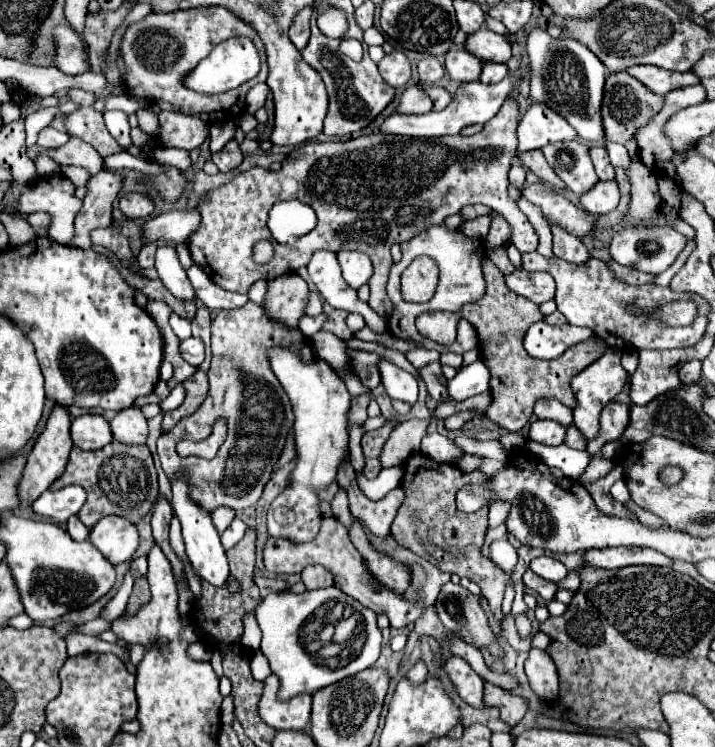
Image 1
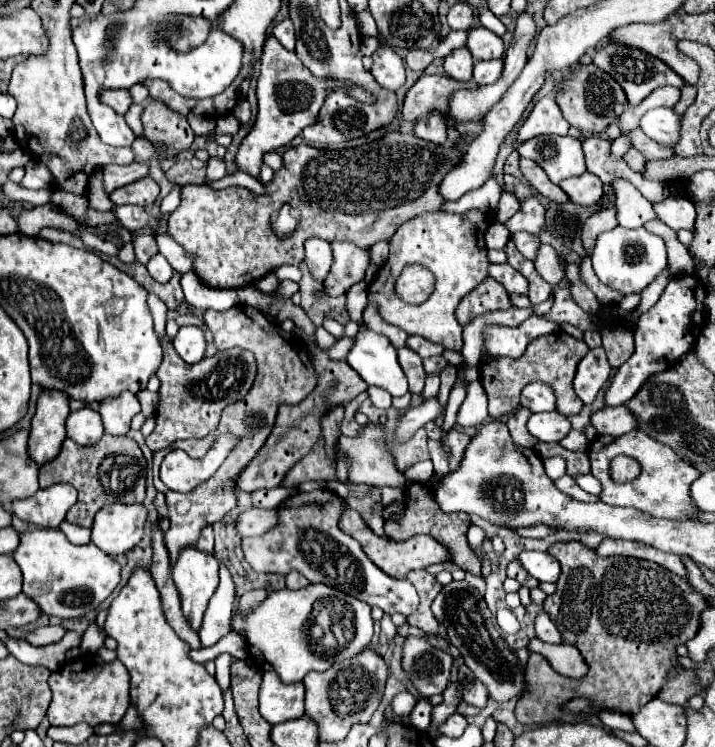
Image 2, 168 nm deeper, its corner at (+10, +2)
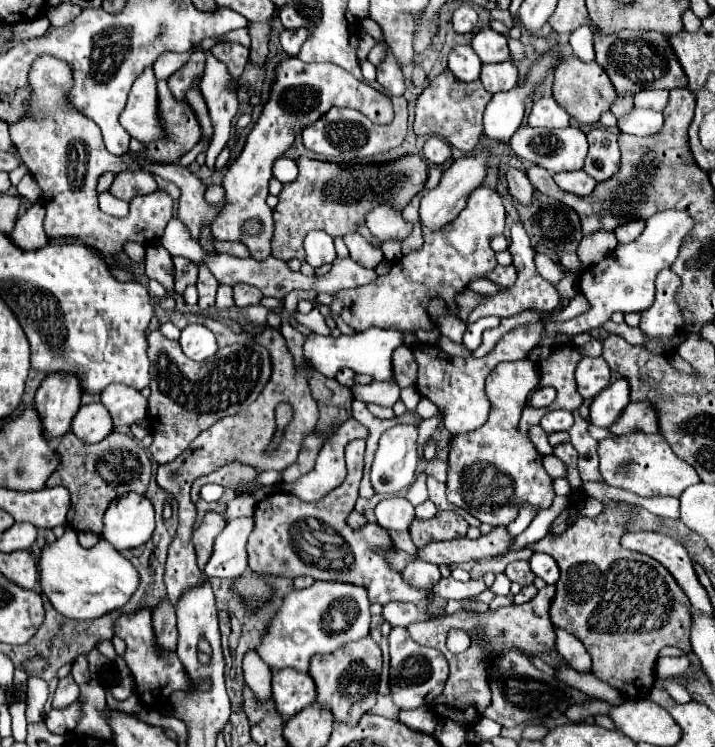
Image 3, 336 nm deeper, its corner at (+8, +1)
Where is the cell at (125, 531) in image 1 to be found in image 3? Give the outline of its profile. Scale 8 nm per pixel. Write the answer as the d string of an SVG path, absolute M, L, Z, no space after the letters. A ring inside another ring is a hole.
M127 493L111 501L105 513L103 537L117 549L131 549L147 543L155 529L153 505L145 495Z

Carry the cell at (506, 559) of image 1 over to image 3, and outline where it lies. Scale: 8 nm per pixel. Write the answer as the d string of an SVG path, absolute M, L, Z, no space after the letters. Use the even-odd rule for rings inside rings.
M529 503L519 505L517 519L515 519L513 523L509 523L509 525L507 525L507 529L511 531L511 535L513 535L513 537L517 537L519 533L523 533L523 531L529 527L529 523L535 519L535 515L537 515L537 513L539 513L539 509L537 509L535 505L529 505Z

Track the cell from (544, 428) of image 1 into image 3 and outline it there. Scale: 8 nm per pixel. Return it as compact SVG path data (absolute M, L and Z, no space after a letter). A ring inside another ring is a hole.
M563 409L549 411L549 413L543 415L543 419L541 419L541 427L545 429L545 433L569 431L571 425L573 425L573 415L571 415L569 411L563 411Z

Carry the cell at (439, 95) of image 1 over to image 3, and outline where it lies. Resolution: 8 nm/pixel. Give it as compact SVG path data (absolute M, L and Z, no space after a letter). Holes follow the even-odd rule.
M429 137L425 141L425 147L423 147L423 155L429 163L433 165L443 165L449 157L451 157L451 147L439 139L439 137Z

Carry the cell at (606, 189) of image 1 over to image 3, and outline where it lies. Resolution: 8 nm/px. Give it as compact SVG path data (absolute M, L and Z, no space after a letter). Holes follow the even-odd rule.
M563 171L563 173L555 173L553 175L553 181L563 189L563 191L569 191L569 193L575 193L579 197L585 197L589 195L597 181L593 177L587 177L585 171Z

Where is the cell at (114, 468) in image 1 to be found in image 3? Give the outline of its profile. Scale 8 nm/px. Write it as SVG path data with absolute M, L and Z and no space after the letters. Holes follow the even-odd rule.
M65 433L57 443L61 455L59 469L49 477L47 487L63 485L71 493L71 509L67 515L67 525L75 531L89 531L95 535L103 533L103 513L115 497L129 491L147 491L151 461L149 455L139 447L135 439L123 433L111 433L101 443L89 445L79 441L73 433Z

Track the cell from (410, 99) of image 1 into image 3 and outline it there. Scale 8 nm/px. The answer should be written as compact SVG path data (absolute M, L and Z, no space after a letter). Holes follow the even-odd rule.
M443 71L439 77L435 77L429 87L421 93L417 99L417 115L415 115L415 135L417 137L431 137L441 135L447 139L447 143L455 149L461 149L465 153L471 153L479 147L483 135L483 111L487 103L491 101L491 93L483 89L481 81L463 83L455 79L449 71Z

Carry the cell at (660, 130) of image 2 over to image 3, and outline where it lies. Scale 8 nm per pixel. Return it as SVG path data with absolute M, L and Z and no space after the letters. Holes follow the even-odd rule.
M635 107L631 113L617 119L617 127L621 133L629 135L655 135L657 129L663 127L663 113Z

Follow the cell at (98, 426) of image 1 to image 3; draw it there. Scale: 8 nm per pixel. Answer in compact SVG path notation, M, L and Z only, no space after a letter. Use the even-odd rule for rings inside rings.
M101 403L83 405L71 421L71 433L85 443L99 443L113 431L113 421Z

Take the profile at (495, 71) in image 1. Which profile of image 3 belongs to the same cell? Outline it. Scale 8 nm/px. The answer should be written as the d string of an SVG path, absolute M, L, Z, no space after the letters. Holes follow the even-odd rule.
M511 61L495 63L495 65L483 65L481 81L489 93L509 91L519 83L519 73Z

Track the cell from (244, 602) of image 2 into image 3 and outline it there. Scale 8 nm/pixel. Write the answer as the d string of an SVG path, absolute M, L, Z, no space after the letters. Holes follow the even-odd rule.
M247 653L243 659L243 673L247 685L251 685L251 691L259 703L265 703L271 699L271 667L265 665L265 661L257 653Z

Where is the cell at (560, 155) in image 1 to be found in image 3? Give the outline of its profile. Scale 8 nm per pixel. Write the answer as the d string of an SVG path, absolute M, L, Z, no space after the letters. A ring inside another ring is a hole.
M523 125L515 131L509 145L517 153L517 157L523 157L551 173L583 169L583 161L587 157L587 137L579 127L571 127L571 125L565 129L535 129L535 127Z

